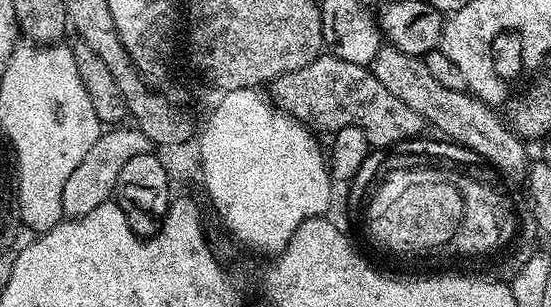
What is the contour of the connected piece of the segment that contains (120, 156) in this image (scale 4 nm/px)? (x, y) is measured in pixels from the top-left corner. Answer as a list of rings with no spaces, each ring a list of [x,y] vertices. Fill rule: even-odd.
[[[115,126],[100,134],[97,142],[93,142],[93,147],[86,152],[85,158],[81,158],[77,170],[69,174],[69,182],[65,182],[61,196],[64,217],[84,216],[89,214],[89,210],[97,210],[97,206],[108,203],[115,195],[121,166],[125,166],[129,158],[152,151],[152,148],[151,139],[134,126]]]

